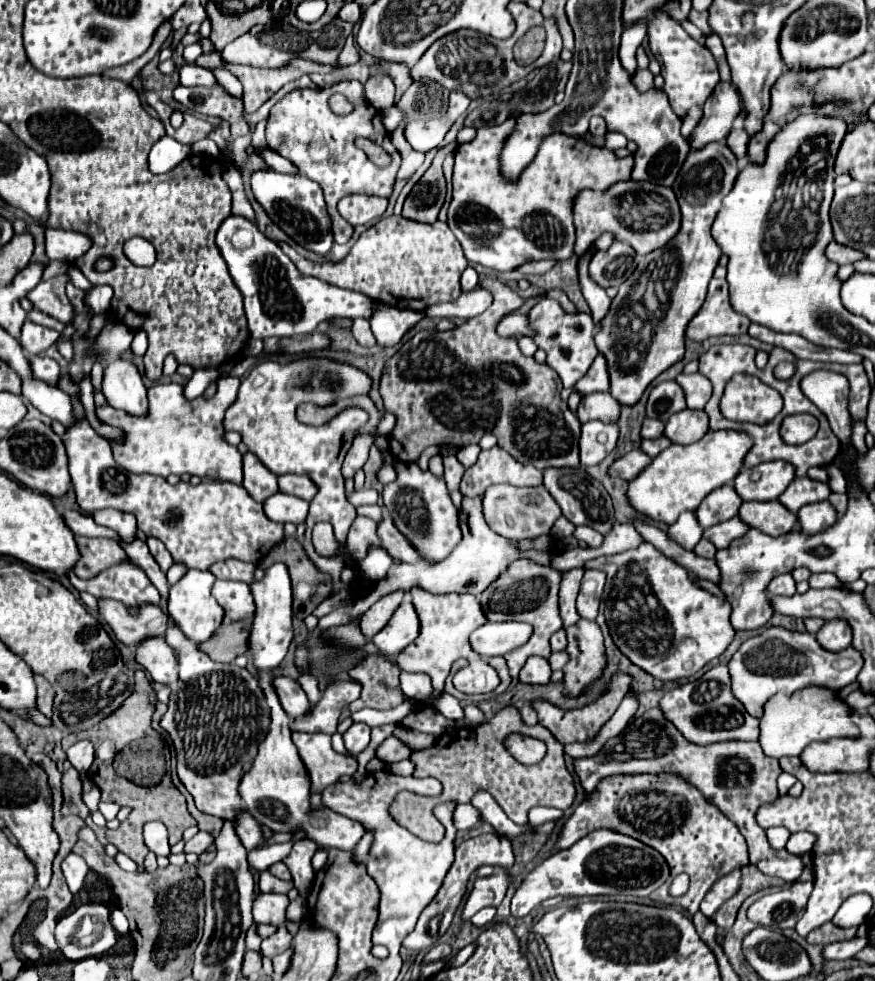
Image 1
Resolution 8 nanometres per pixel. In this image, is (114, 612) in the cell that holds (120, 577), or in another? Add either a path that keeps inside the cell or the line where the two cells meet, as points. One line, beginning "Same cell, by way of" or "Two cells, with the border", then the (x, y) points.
Two cells, with the border (97, 598), (115, 599), (116, 601), (125, 603), (129, 607), (129, 610), (131, 611), (135, 611), (140, 605), (143, 604), (159, 605)

